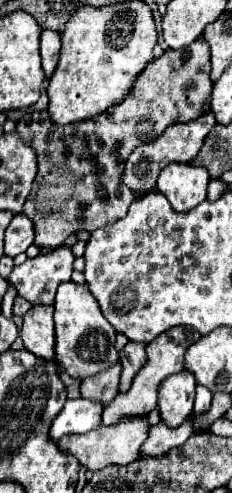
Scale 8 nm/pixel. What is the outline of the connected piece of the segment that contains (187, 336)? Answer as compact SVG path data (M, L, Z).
M176 326L172 327L170 331L166 331L166 335L158 335L158 339L154 339L154 343L148 343L146 345L146 355L148 355L146 367L142 367L142 371L138 371L138 375L136 375L132 387L128 389L128 393L118 393L118 397L114 397L106 405L106 415L104 415L102 423L110 425L110 423L116 423L122 417L128 417L128 415L148 415L152 409L156 409L160 383L168 375L178 373L178 371L184 369L184 353L200 337L201 335L191 327Z

